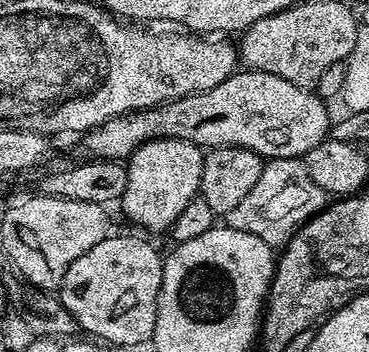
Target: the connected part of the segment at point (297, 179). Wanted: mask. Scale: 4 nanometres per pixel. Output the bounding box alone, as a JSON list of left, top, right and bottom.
[224,159,328,250]

